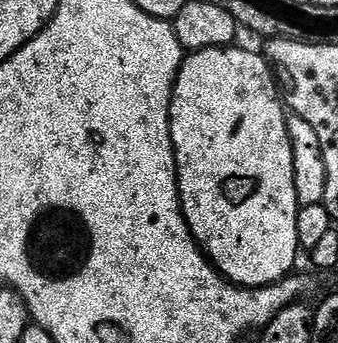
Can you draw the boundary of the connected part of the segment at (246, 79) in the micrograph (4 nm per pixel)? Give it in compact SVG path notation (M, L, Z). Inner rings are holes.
M235 45L192 51L183 58L170 106L170 136L178 166L178 192L182 212L194 240L202 248L206 258L217 267L224 278L240 287L267 287L273 283L281 283L295 270L294 262L297 261L298 255L300 256L300 248L296 241L296 213L300 206L300 198L298 199L298 183L294 180L294 143L290 140L290 127L286 124L286 119L288 120L288 112L278 90L278 84L274 81L274 70L270 67L265 54L258 52L257 55L254 51L245 51L242 45Z

